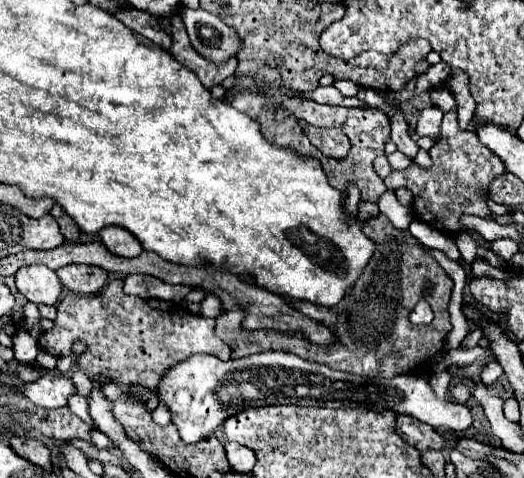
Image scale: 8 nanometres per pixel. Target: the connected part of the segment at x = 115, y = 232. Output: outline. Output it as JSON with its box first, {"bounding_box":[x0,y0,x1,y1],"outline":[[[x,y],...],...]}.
{"bounding_box":[100,226,142,258],"outline":[[[120,226],[102,228],[100,238],[106,244],[106,248],[112,250],[116,256],[132,258],[132,256],[138,256],[142,252],[140,242],[132,234],[128,234],[126,228],[120,228]]]}

